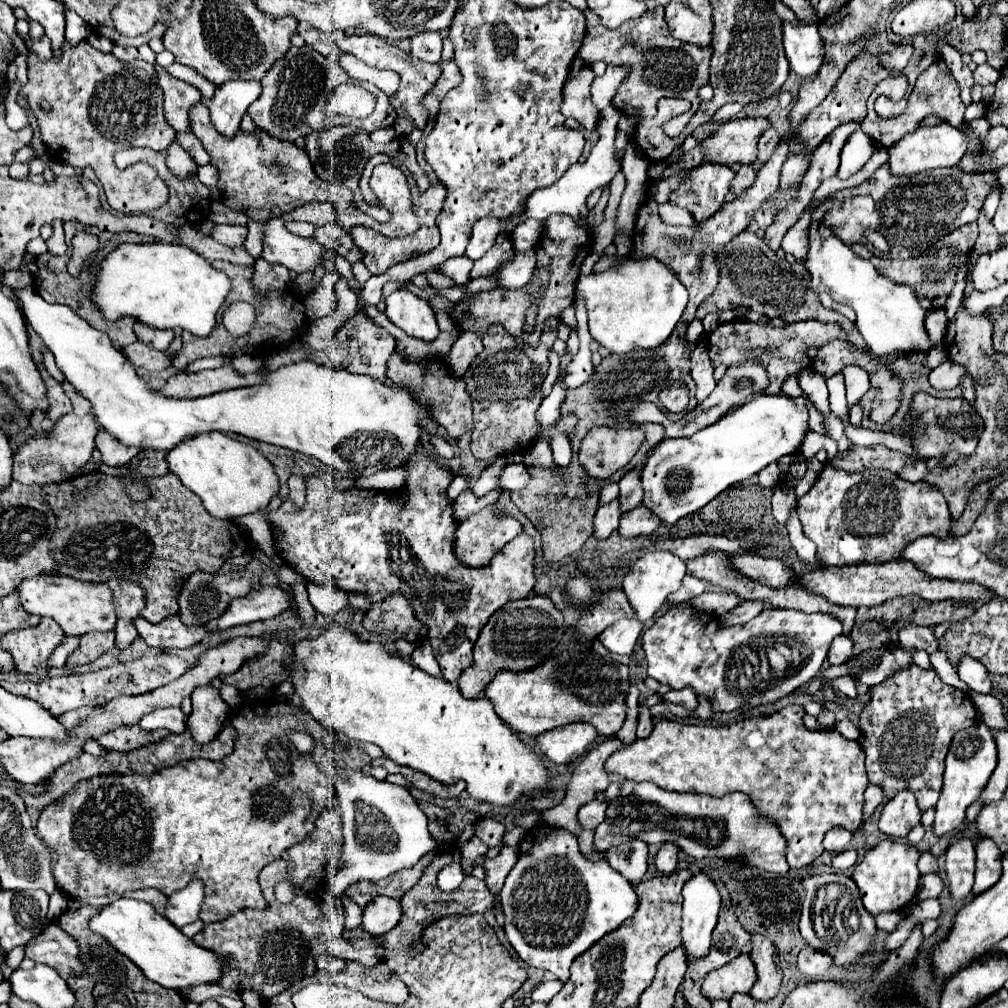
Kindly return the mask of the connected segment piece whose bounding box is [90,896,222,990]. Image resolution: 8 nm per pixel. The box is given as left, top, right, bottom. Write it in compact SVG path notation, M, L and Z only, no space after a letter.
M122 896L112 904L100 908L98 914L92 916L90 928L92 932L104 936L108 944L112 944L112 948L116 948L120 954L128 956L134 964L138 964L148 980L164 984L166 988L180 990L184 986L212 984L220 978L222 964L216 954L196 946L172 922L158 914L156 908L152 908L152 904L148 902Z

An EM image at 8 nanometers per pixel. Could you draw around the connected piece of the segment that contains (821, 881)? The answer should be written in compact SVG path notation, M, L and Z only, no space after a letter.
M818 874L804 878L804 888L806 898L802 904L802 918L800 918L800 934L804 942L832 956L832 964L838 968L852 966L852 962L858 960L858 956L864 956L866 950L870 950L878 934L876 922L864 908L856 884L852 882L850 876L844 874Z

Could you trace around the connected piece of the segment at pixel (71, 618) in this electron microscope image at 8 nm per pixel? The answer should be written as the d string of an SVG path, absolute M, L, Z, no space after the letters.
M44 574L44 576L24 580L18 586L18 590L20 590L20 600L26 612L54 618L68 636L82 636L94 630L102 630L102 632L112 630L118 618L114 592L110 590L106 582L92 584L92 582L80 582L70 576L62 576L62 574L58 576Z

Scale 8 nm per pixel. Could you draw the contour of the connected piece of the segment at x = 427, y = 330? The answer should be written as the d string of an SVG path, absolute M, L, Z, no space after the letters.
M396 290L386 298L386 316L408 336L434 340L440 334L436 316L428 302L410 290Z

